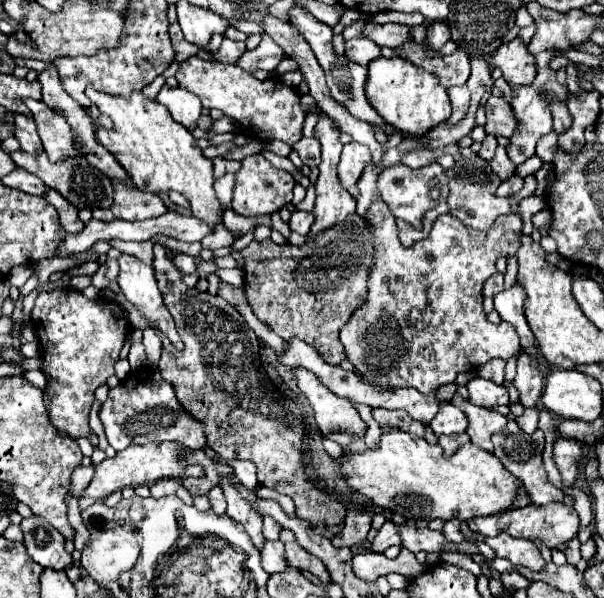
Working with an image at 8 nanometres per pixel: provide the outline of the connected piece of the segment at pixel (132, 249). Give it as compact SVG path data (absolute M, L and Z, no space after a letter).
M110 241L112 243L112 247L116 247L118 251L122 251L122 253L128 253L128 255L134 255L134 257L138 257L140 261L144 261L144 263L152 263L152 257L154 257L154 253L152 253L152 243L150 241L144 241L144 243L124 243L124 241Z

